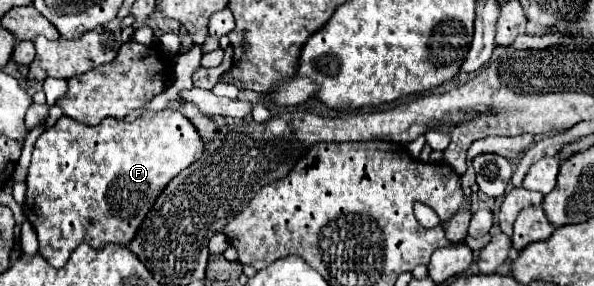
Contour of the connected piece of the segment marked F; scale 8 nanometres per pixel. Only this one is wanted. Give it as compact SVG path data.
M146 111L132 123L104 119L94 127L76 123L70 117L60 117L56 125L48 127L36 139L26 177L28 193L24 201L24 215L38 235L38 253L52 267L60 269L80 243L88 243L90 247L104 247L108 243L128 245L160 191L182 169L200 159L202 153L204 141L200 139L200 133L180 111Z

